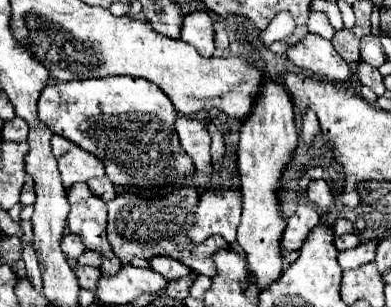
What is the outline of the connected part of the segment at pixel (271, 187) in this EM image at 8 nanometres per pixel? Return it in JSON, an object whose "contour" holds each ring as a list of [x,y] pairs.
{"contour":[[[272,77],[270,83],[262,87],[262,95],[258,95],[258,105],[254,105],[250,119],[240,123],[240,141],[236,151],[242,183],[242,221],[238,225],[238,243],[246,251],[250,275],[260,289],[274,283],[282,273],[280,237],[286,227],[286,219],[280,215],[276,189],[280,185],[282,169],[298,145],[296,135],[294,105],[290,103],[290,95],[286,95],[286,87]]]}

